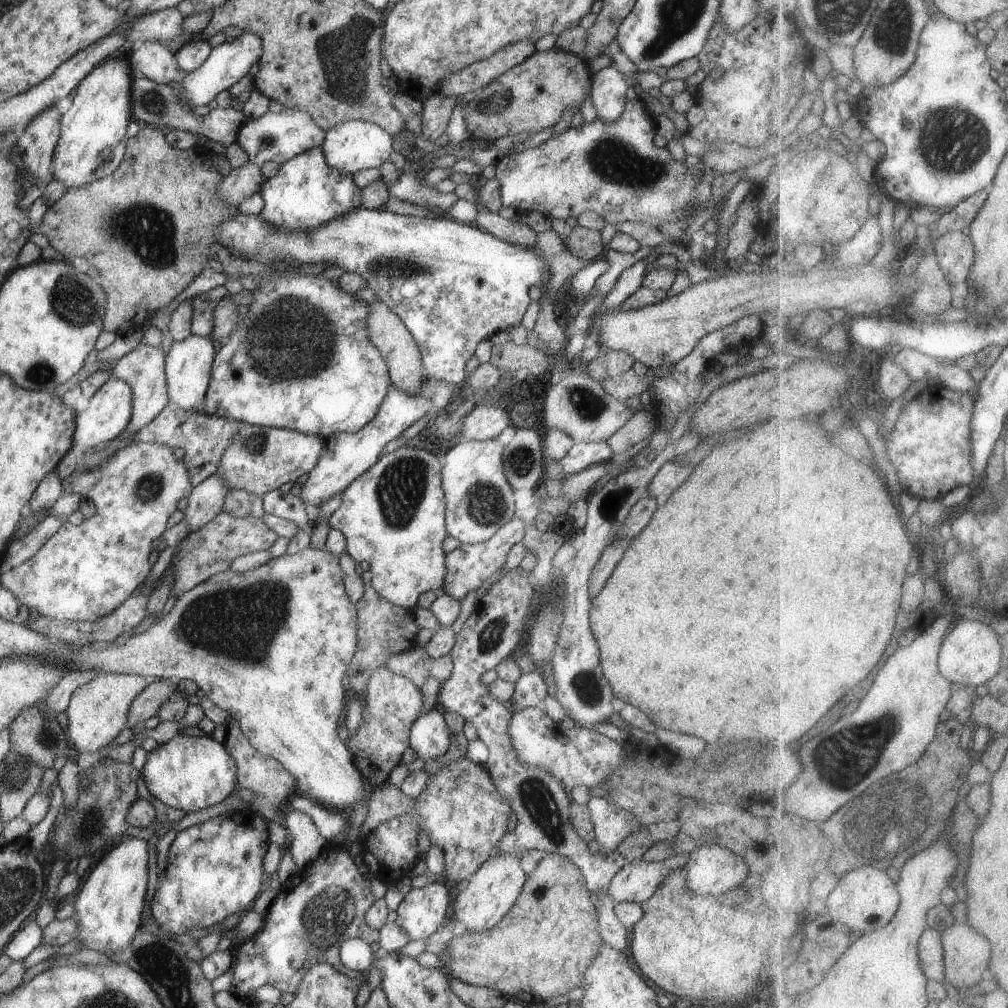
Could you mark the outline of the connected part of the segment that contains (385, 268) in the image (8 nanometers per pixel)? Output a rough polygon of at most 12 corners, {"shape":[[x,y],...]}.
{"shape":[[360,208],[307,233],[238,212],[244,259],[359,274],[457,386],[520,325],[536,249]]}

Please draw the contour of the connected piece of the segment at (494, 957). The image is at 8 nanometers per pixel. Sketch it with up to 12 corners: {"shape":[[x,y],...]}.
{"shape":[[547,853],[452,980],[544,1003],[582,987],[603,938],[581,870]]}

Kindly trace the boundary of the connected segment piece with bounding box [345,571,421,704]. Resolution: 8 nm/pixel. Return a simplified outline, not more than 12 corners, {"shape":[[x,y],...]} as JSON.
{"shape":[[361,577],[356,654],[347,668],[362,701],[373,672],[418,645],[411,610]]}

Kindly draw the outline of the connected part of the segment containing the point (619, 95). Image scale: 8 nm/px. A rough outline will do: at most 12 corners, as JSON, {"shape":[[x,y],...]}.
{"shape":[[615,66],[591,79],[601,121],[623,113],[629,79]]}

